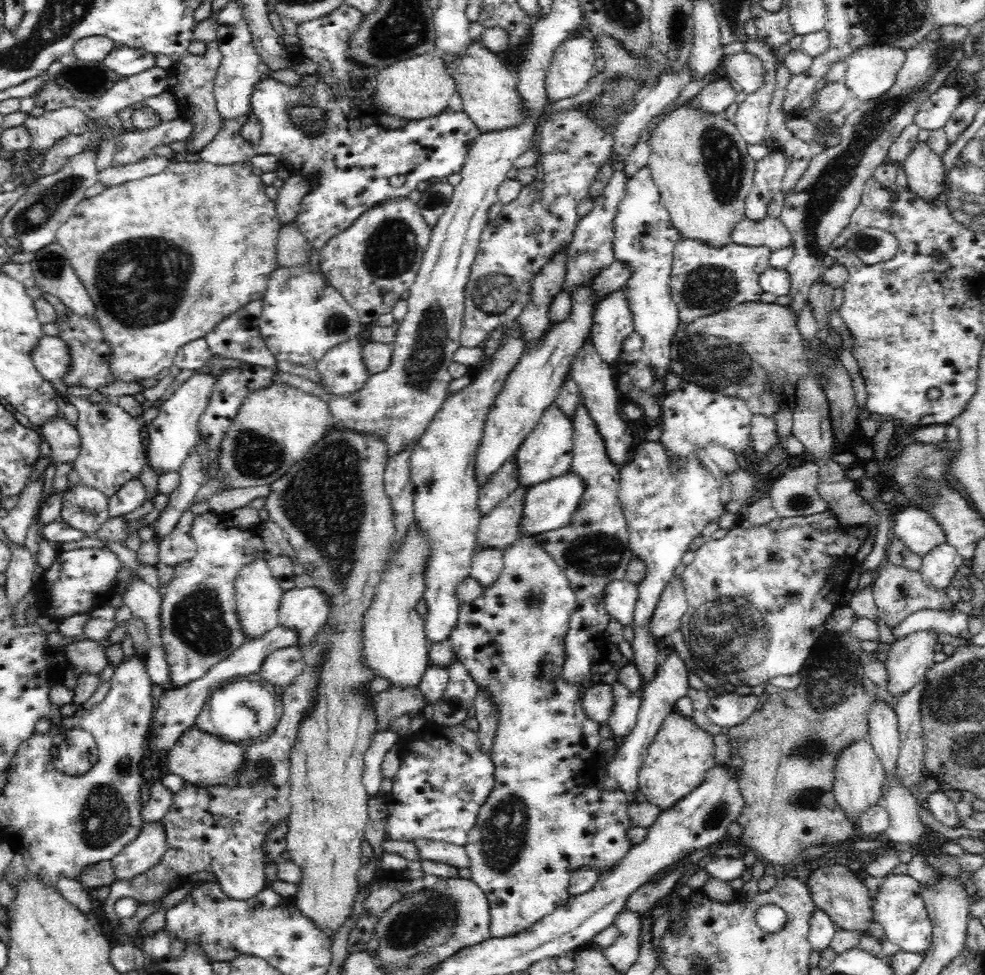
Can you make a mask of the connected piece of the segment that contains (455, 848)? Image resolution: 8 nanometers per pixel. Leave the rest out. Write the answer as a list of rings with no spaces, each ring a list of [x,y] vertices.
[[[423,838],[412,840],[412,843],[418,848],[420,861],[433,860],[450,864],[456,868],[470,868],[470,857],[466,853],[465,846]]]

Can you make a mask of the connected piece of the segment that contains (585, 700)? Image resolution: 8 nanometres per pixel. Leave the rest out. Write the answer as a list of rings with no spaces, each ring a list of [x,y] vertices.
[[[610,678],[592,684],[581,698],[582,707],[590,721],[600,726],[607,724],[615,706],[614,696]]]

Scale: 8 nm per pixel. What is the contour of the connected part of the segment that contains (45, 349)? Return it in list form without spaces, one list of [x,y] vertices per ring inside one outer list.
[[[44,336],[32,352],[32,363],[38,372],[47,380],[60,380],[68,374],[72,357],[66,342],[57,336]]]

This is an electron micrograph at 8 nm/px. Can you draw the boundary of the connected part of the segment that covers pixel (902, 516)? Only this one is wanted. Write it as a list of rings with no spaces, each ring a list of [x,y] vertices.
[[[902,505],[891,524],[890,535],[900,538],[910,551],[920,556],[946,543],[946,533],[940,523],[928,511],[911,505]]]

